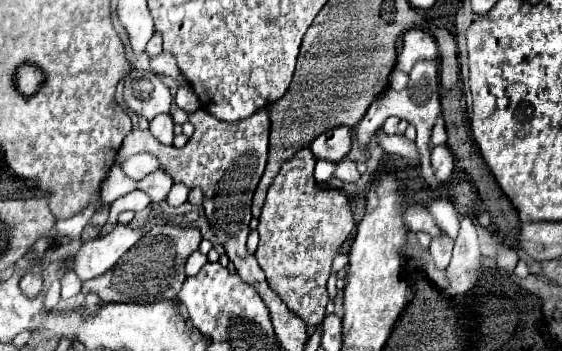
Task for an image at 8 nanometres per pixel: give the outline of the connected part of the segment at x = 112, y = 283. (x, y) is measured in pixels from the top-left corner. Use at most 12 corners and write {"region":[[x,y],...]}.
{"region":[[153,226],[105,274],[83,282],[105,302],[171,300],[197,226]]}

